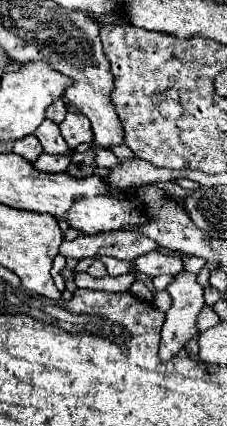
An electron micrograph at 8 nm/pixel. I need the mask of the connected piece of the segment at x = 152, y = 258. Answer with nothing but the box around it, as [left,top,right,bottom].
[135,252,183,276]

